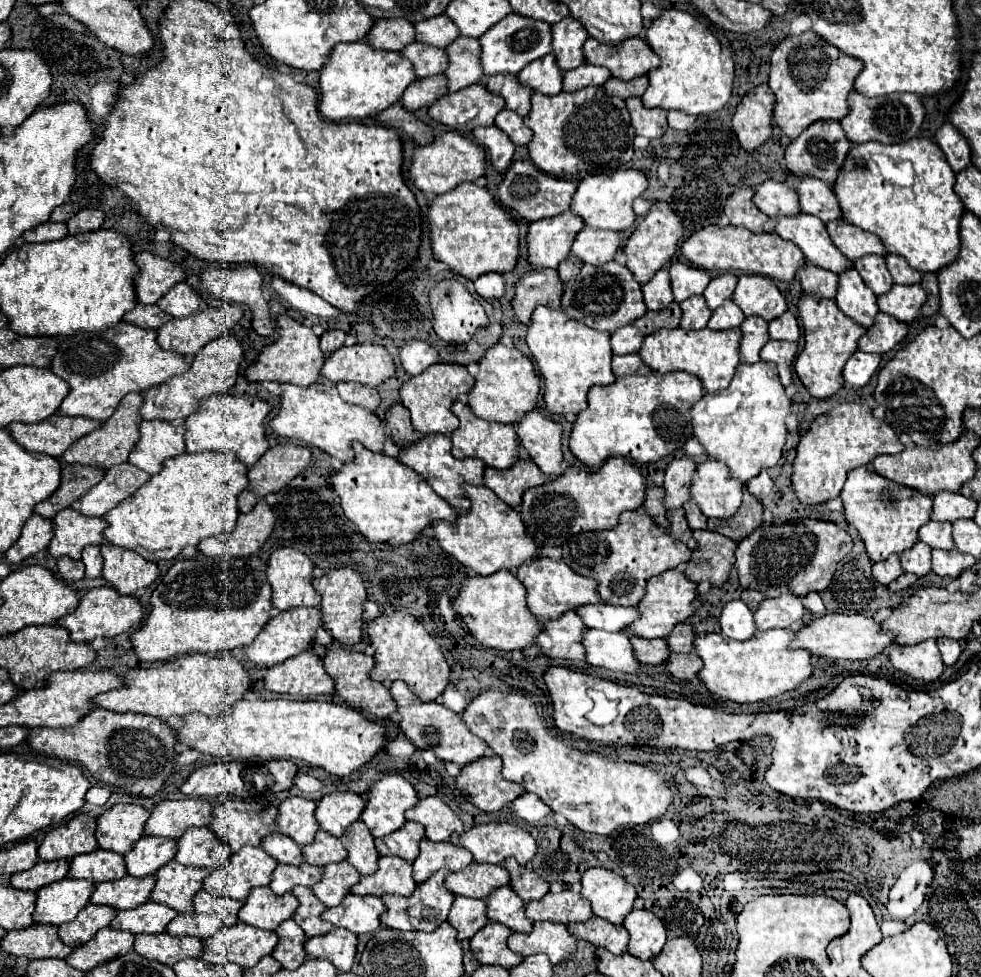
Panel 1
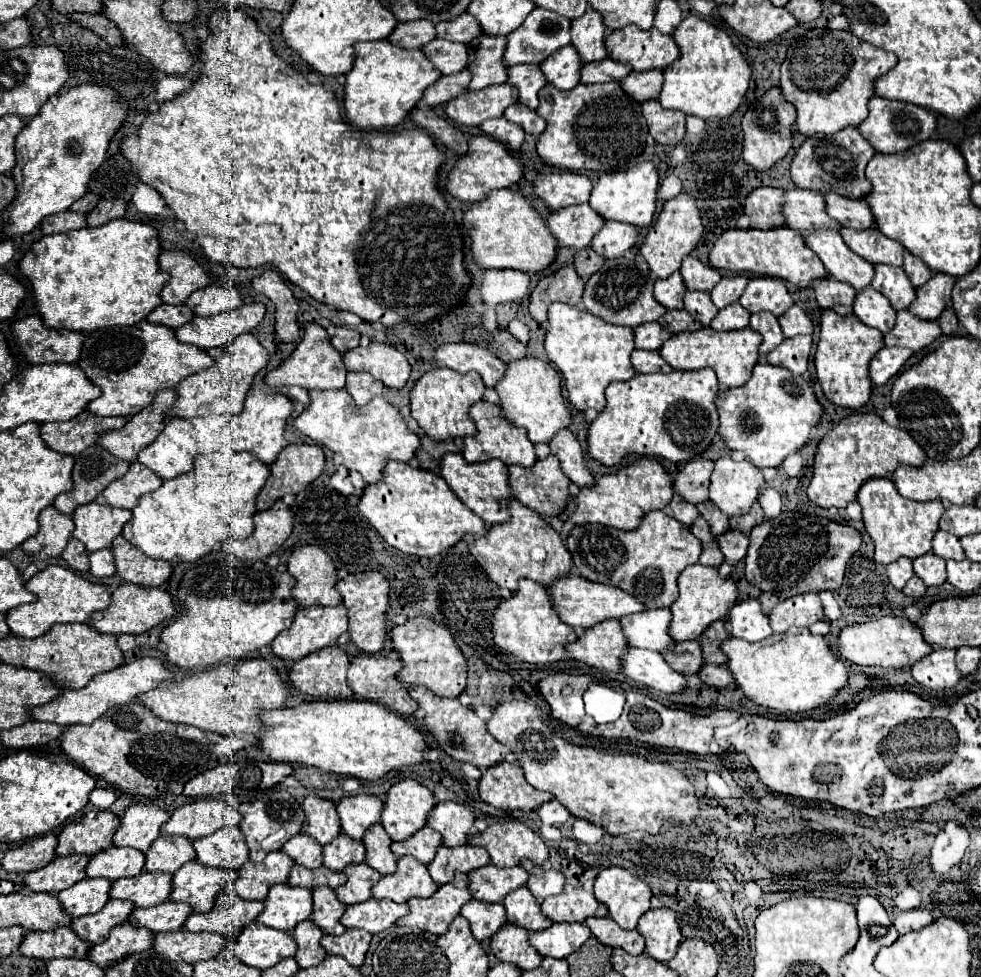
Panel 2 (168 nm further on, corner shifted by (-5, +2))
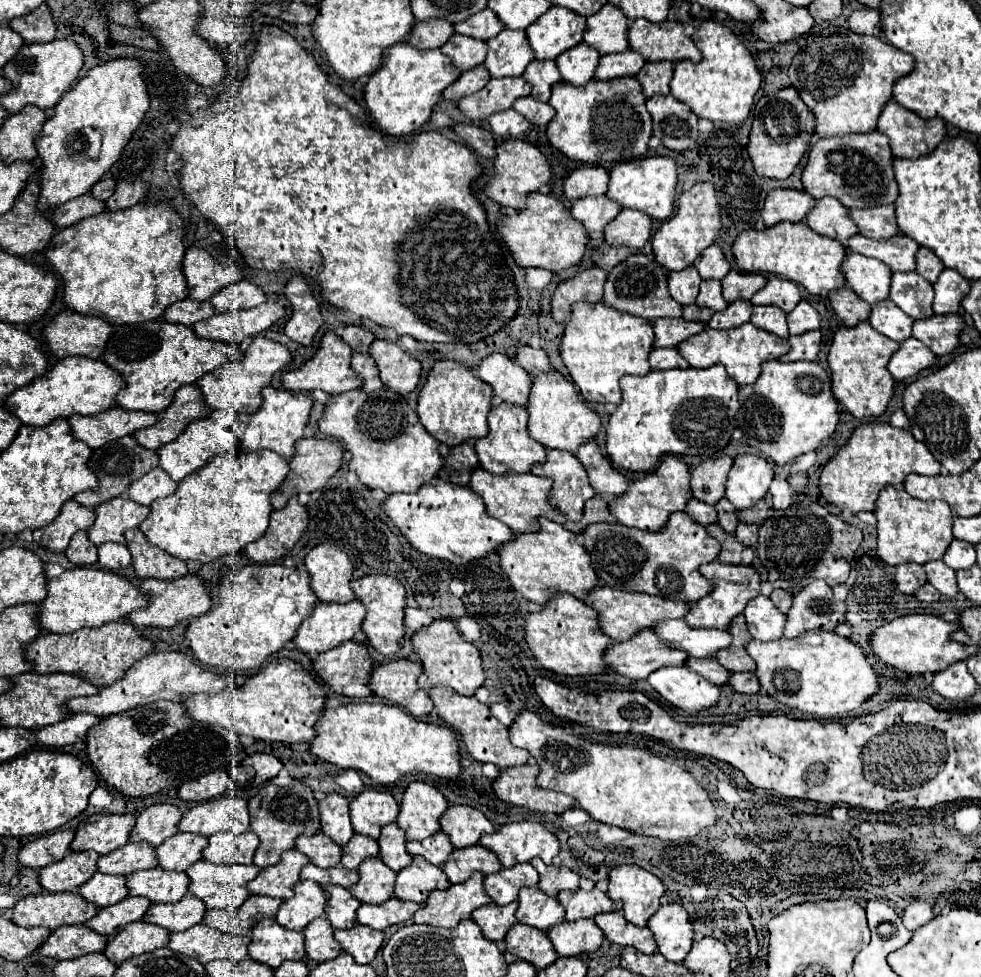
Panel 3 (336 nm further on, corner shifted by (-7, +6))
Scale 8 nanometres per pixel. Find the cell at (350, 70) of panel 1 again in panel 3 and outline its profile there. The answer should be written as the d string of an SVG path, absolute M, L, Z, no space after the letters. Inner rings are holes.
M397 43L393 49L385 49L385 65L373 73L365 85L365 103L381 131L389 135L407 135L429 121L441 93L447 85L455 83L459 75L461 71L441 49L419 51L409 43Z

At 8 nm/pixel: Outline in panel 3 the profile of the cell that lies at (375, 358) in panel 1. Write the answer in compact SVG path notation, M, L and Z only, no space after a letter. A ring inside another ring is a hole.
M373 341L369 355L375 359L377 367L381 369L381 381L387 389L407 395L415 391L421 379L421 363L407 355L399 345L393 341Z

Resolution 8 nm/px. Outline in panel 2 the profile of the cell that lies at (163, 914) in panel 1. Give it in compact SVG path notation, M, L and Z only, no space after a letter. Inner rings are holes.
M165 901L157 907L147 907L147 909L133 909L129 915L129 923L135 927L145 927L153 933L159 931L175 931L183 927L185 919L193 913L189 905L183 903L173 903Z

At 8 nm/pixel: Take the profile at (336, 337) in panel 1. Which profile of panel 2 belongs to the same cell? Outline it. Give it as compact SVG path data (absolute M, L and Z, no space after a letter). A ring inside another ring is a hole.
M337 327L335 335L331 337L331 345L339 351L345 353L349 349L355 349L359 345L359 337L361 333L357 329L349 329L349 327Z

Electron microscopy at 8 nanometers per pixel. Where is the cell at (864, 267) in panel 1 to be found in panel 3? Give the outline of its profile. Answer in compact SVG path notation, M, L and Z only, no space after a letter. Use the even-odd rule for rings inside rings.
M893 273L889 299L913 319L933 315L933 285L917 273Z

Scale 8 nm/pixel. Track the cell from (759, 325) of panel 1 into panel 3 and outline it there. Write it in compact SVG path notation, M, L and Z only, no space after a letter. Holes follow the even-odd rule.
M753 307L751 323L757 325L759 329L765 329L769 333L775 333L775 335L787 339L789 331L787 331L785 317L787 317L787 313L781 311L779 307Z

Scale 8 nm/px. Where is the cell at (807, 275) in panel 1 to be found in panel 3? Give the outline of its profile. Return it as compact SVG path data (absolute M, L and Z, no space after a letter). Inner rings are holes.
M849 287L829 293L827 299L829 299L831 307L835 309L835 313L843 319L845 327L855 327L857 323L869 319L871 305L865 303L863 299L859 299L857 293L853 293L853 289L849 289Z

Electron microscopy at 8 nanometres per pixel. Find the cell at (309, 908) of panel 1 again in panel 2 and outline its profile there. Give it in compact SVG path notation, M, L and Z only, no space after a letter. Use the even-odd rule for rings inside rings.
M315 887L313 891L313 913L311 921L327 935L341 935L345 927L341 925L341 915L345 905L335 897L329 887Z

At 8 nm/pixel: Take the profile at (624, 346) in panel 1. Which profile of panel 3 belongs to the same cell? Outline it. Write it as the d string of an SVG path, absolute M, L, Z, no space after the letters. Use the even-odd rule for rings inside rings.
M657 319L655 327L655 347L677 347L681 341L701 333L705 323L685 321L685 319Z

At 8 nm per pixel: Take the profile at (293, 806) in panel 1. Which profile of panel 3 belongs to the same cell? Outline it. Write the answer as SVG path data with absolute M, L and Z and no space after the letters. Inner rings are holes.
M337 793L325 795L325 799L319 801L319 811L323 833L339 845L347 845L355 833L349 821L349 799Z

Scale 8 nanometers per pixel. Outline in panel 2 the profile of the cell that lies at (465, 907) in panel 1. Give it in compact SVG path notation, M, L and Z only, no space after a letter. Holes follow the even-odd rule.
M471 899L463 905L461 915L471 923L471 933L477 941L489 939L505 923L505 907L501 903Z

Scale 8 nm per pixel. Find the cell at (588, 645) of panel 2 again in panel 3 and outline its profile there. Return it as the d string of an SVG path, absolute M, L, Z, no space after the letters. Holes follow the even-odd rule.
M643 629L625 643L615 643L605 653L605 661L611 669L631 679L647 679L649 673L667 665L683 667L687 657L687 653L661 641L655 633L651 633L651 629Z

